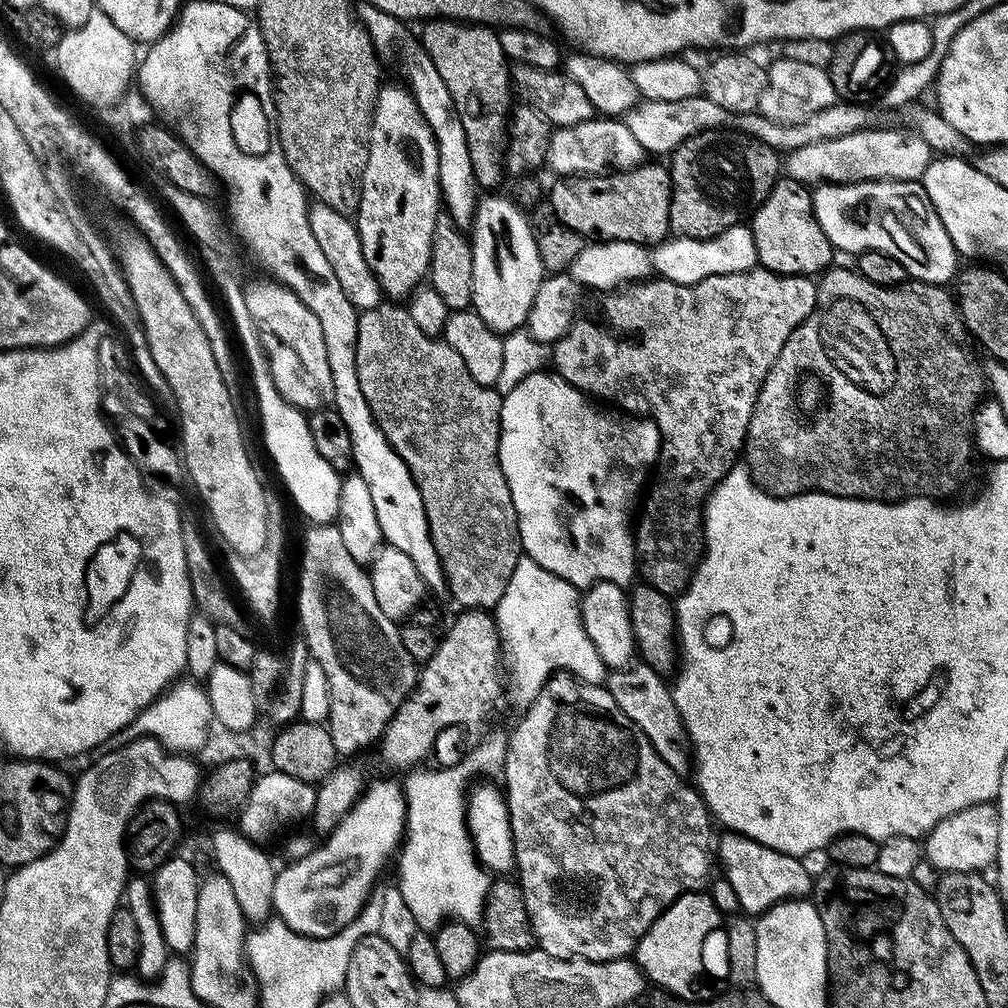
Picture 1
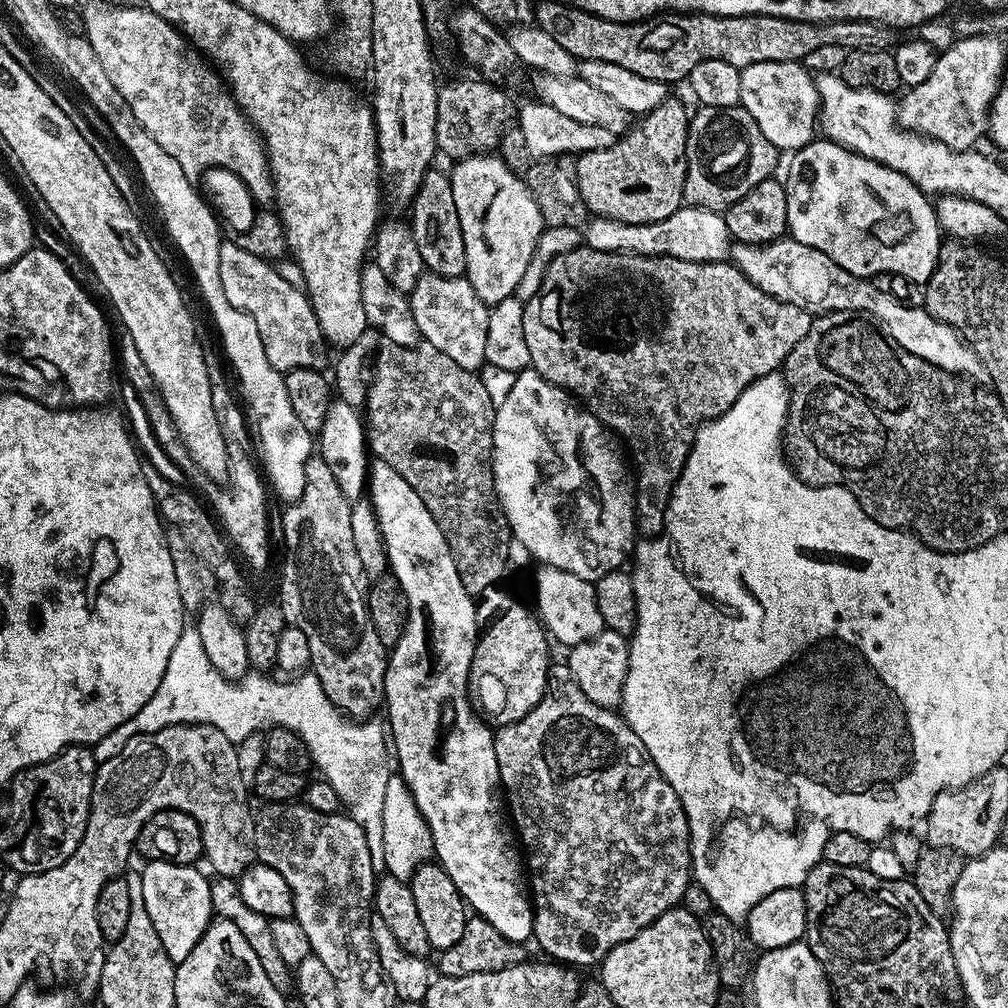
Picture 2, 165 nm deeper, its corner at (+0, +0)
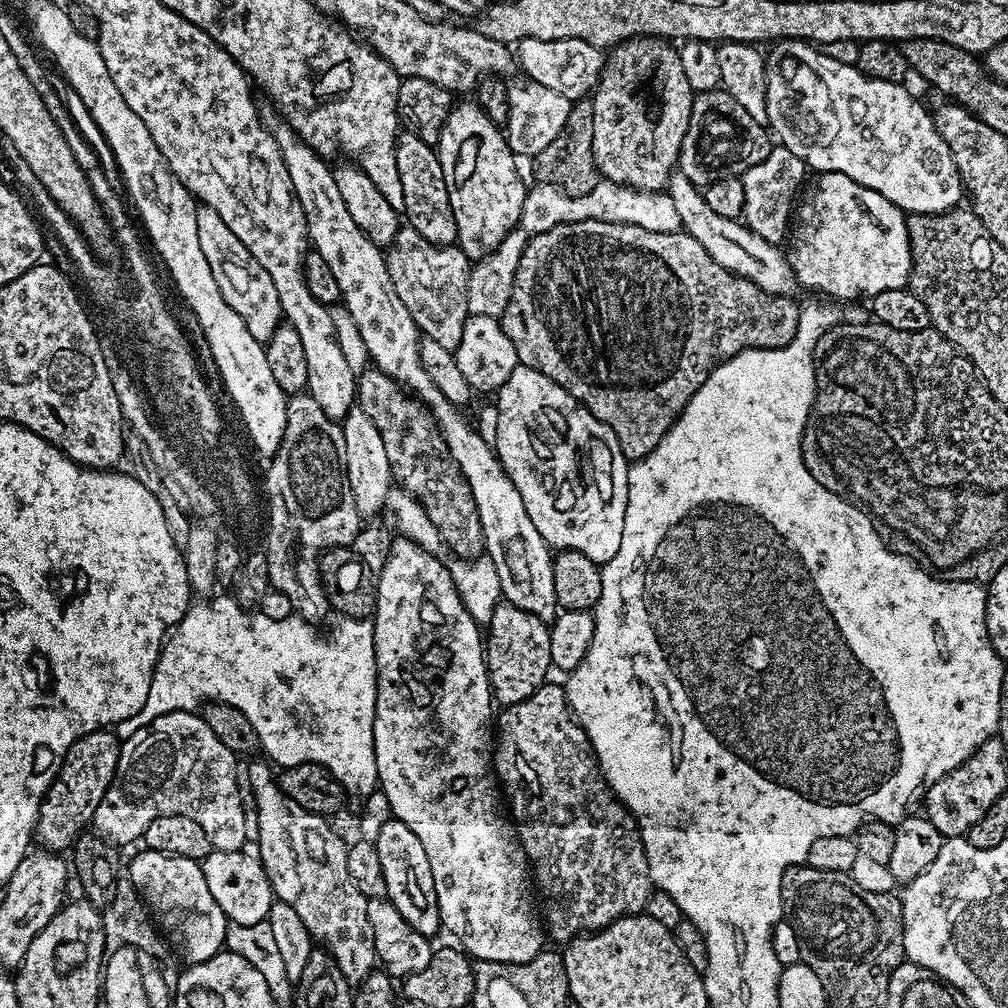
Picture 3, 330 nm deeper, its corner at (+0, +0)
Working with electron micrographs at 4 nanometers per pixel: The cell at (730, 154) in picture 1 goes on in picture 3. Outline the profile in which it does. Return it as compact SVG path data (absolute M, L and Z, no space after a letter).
M697 92L692 97L690 126L682 142L678 172L692 184L707 186L724 177L735 177L741 170L767 158L770 151L770 132L763 123L755 121L730 93Z

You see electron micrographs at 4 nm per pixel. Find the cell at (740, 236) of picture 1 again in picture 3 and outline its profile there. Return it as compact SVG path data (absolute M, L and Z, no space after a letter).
M600 180L590 192L590 194L582 196L568 196L560 188L554 187L552 184L537 183L525 193L523 202L523 210L520 215L521 229L525 229L525 233L535 234L537 232L545 232L553 229L556 225L569 224L570 222L584 220L600 220L614 222L615 224L628 224L642 227L644 230L653 230L655 233L672 233L681 231L680 214L681 209L676 208L672 197L669 193L659 192L641 192L639 189L628 188L622 184L616 184L612 181Z

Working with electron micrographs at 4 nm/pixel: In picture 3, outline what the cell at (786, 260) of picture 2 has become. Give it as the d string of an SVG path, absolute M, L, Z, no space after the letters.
M707 210L701 212L681 211L680 225L683 231L710 254L712 263L718 263L728 272L756 283L762 290L776 296L792 296L798 288L796 275L788 263L788 257L777 245L766 242L758 234L754 234L739 219L731 220Z

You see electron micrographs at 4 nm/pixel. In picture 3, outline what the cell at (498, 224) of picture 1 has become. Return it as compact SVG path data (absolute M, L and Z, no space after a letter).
M476 102L459 104L449 111L441 130L438 155L456 223L456 244L469 261L479 262L519 225L526 185L516 173L518 160L510 150L507 135Z

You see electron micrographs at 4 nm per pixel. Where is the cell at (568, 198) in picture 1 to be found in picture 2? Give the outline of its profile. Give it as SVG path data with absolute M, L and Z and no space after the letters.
M675 98L664 100L654 110L643 113L639 117L640 125L629 127L628 131L619 138L613 139L609 148L594 150L593 152L581 152L575 157L576 162L576 185L586 202L589 213L593 217L604 217L610 220L617 220L626 224L658 224L666 218L670 218L684 204L684 183L686 182L686 170L688 169L688 159L686 158L686 138L688 137L688 121L690 119L689 109L684 109L684 104Z

